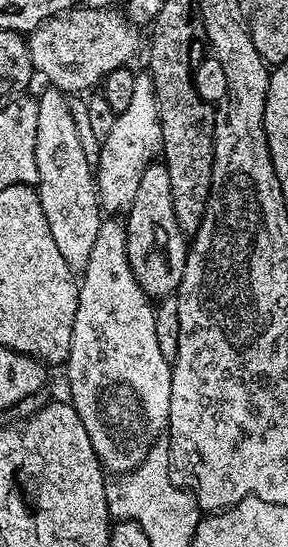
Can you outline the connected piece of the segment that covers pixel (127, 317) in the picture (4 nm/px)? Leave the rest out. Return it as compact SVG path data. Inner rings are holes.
M115 217L104 218L97 233L97 245L89 255L89 265L81 273L77 317L73 321L71 352L65 364L67 383L71 386L69 402L77 409L89 441L112 476L118 477L140 467L151 452L157 437L167 429L171 396L171 363L157 346L155 307L141 289L127 256L127 228Z

